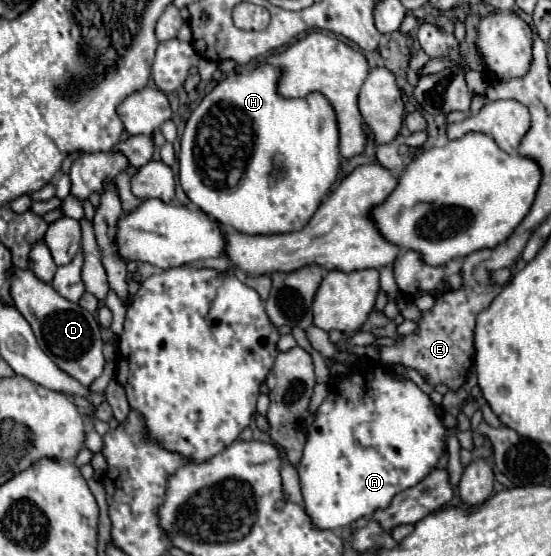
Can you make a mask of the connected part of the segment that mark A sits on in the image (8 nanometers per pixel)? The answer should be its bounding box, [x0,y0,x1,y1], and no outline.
[298,363,446,531]

